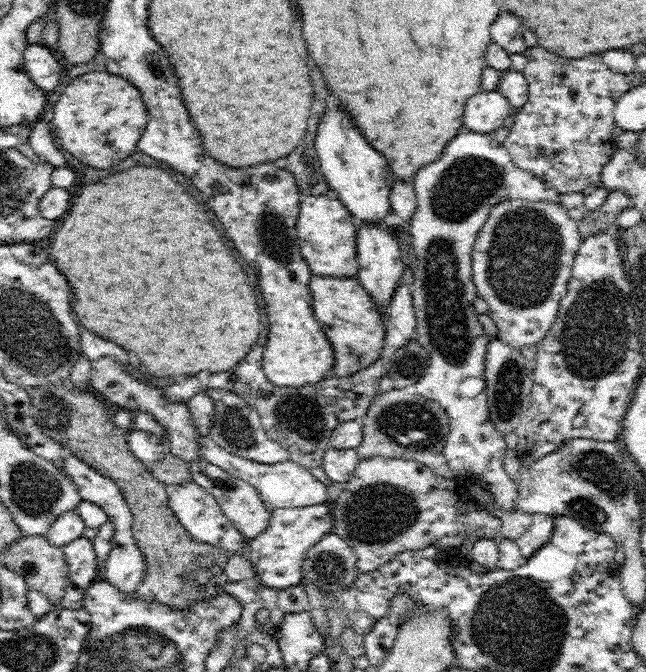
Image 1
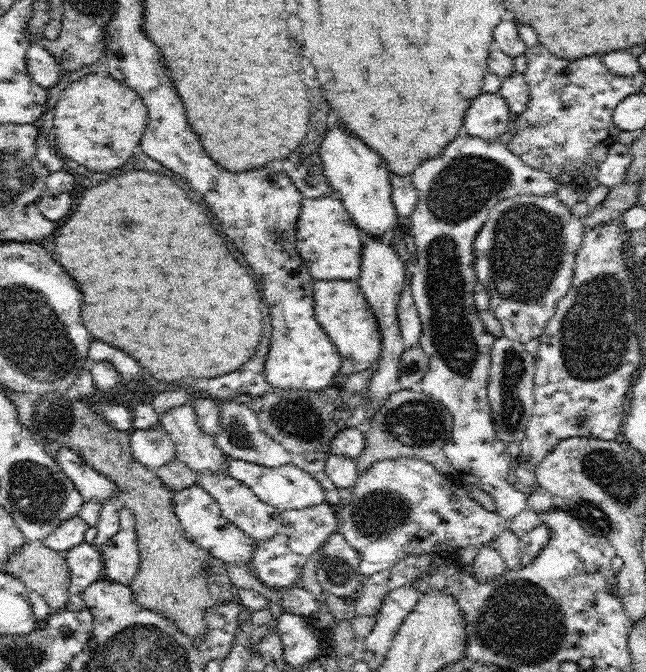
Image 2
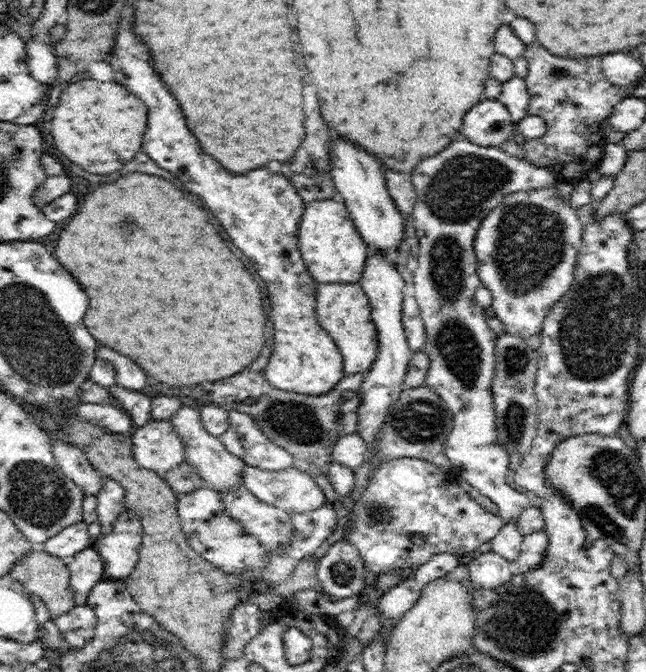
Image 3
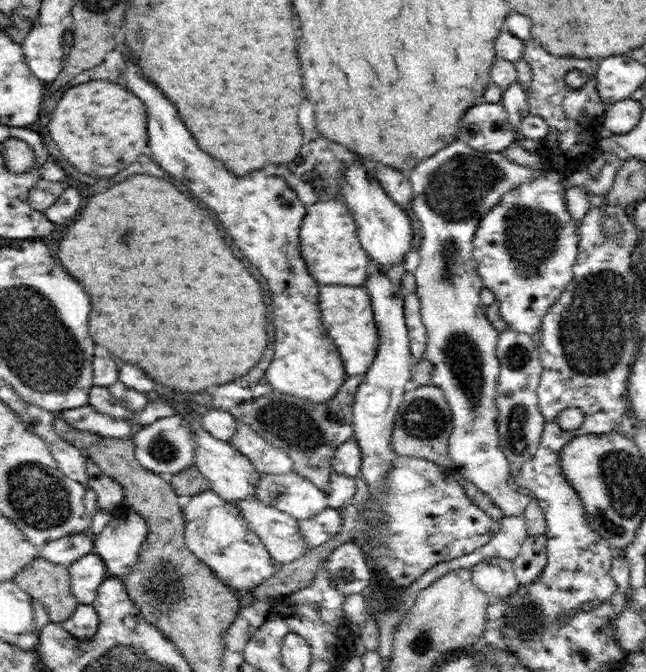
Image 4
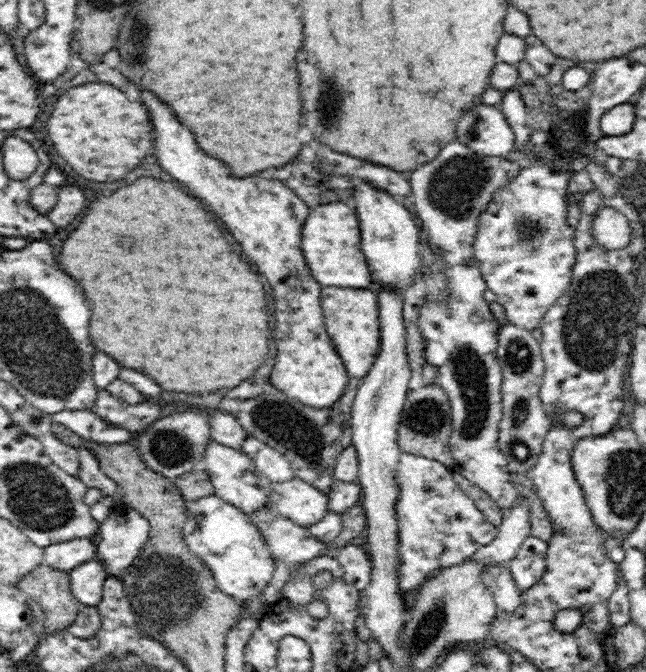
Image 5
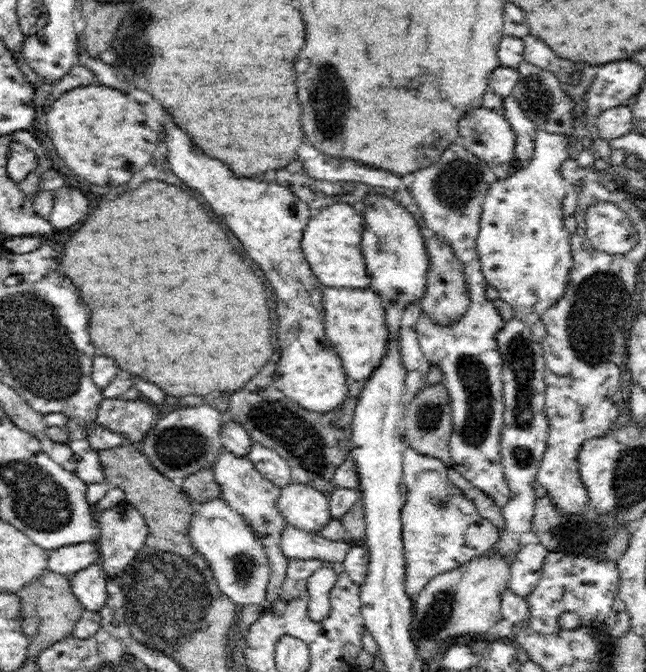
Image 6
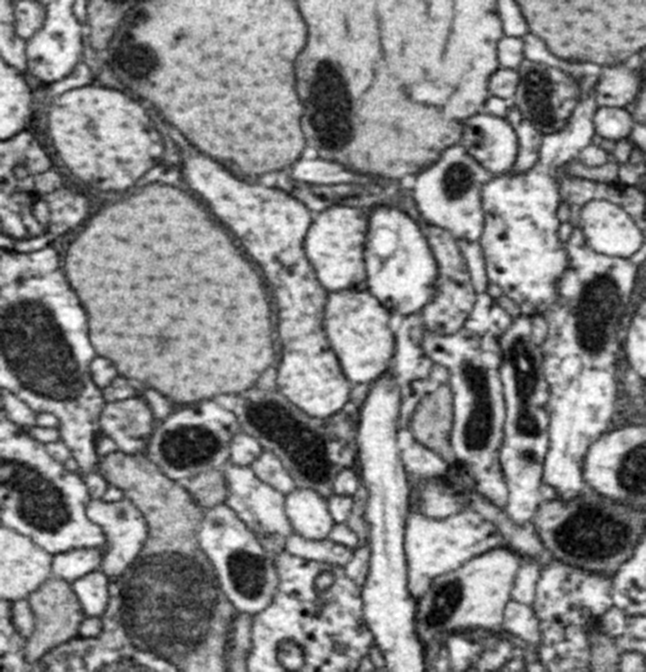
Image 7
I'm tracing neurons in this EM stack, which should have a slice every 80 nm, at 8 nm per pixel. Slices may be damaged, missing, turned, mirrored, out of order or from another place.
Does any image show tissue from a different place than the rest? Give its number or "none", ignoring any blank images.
none

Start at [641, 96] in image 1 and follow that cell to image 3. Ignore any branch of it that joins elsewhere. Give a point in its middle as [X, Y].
[628, 115]

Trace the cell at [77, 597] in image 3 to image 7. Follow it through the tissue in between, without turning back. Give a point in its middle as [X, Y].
[92, 590]

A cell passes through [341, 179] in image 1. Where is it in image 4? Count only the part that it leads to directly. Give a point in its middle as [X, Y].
[385, 232]

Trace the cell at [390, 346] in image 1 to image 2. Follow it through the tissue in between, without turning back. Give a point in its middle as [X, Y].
[411, 330]

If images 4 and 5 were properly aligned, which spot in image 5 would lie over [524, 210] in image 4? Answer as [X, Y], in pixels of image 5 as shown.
[524, 210]

